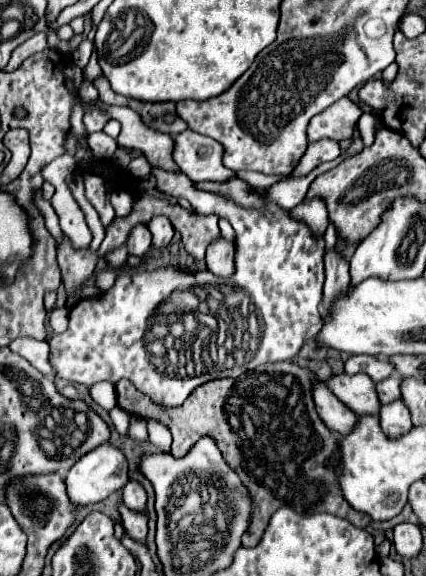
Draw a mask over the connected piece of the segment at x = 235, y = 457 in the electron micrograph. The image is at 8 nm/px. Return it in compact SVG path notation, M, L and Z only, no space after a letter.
M294 362L264 364L252 372L246 372L240 378L222 378L222 380L212 380L198 386L182 406L170 408L170 412L156 408L156 404L152 404L150 398L138 392L128 380L120 380L116 384L116 404L120 410L134 414L138 418L162 422L172 432L172 438L174 438L172 456L176 458L186 456L192 450L192 446L204 436L212 436L212 440L216 440L216 446L220 448L224 460L240 476L242 484L248 488L248 496L252 502L252 516L248 522L248 530L242 536L242 546L250 548L260 542L270 516L282 506L292 508L298 514L328 512L328 514L348 520L356 528L366 528L370 522L368 514L362 514L350 508L350 504L340 494L338 440L336 440L336 434L330 432L326 424L316 416L316 408L312 400L312 380L314 380L314 374L308 372L306 368L300 368Z

